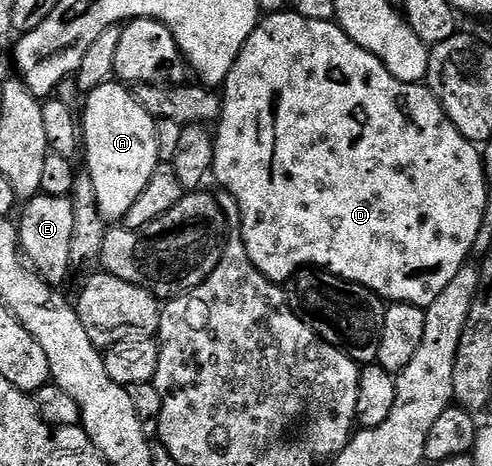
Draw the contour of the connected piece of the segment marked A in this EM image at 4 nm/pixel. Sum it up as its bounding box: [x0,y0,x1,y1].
[81,81,161,221]

